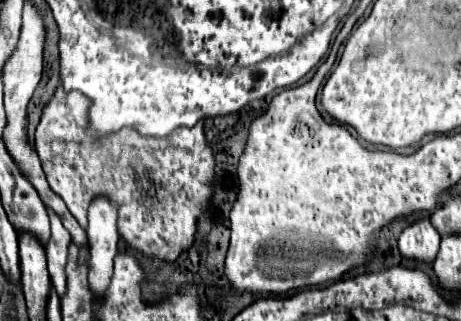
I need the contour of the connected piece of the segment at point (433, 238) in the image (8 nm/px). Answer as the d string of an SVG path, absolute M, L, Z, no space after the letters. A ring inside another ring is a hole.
M428 219L414 223L406 231L402 231L398 239L398 249L404 259L414 259L422 263L432 263L436 259L440 247L440 235L432 227Z

